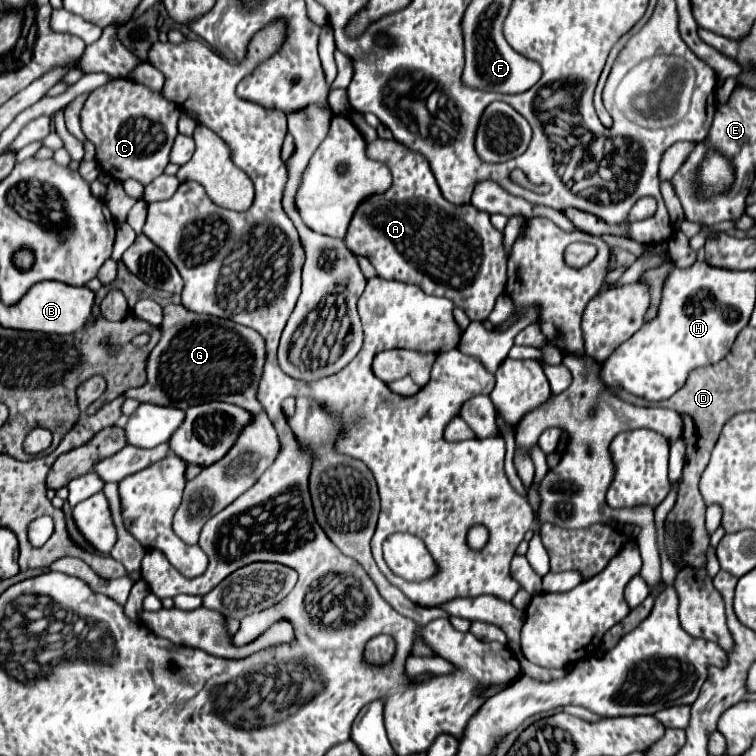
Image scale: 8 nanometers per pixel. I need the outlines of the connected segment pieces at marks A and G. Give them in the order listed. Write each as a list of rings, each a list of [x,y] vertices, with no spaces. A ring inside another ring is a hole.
[[[378,138],[368,144],[366,152],[372,160],[388,164],[394,182],[386,194],[372,196],[360,204],[344,238],[348,248],[358,256],[366,256],[380,278],[412,282],[426,294],[452,300],[468,314],[470,320],[486,320],[496,304],[496,298],[506,290],[506,256],[502,246],[502,232],[490,224],[490,214],[472,208],[472,204],[448,204],[438,192],[438,184],[428,162],[420,154],[404,148],[400,142]]]
[[[168,304],[160,324],[162,338],[148,356],[148,380],[140,388],[124,392],[126,398],[186,410],[210,400],[230,402],[248,412],[260,412],[256,384],[264,366],[266,350],[262,336],[232,320],[196,314],[182,304]]]

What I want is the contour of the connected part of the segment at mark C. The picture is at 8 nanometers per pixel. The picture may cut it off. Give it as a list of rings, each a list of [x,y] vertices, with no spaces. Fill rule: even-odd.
[[[114,78],[90,94],[80,118],[84,136],[96,146],[100,168],[114,180],[134,178],[146,186],[168,164],[170,148],[178,134],[180,108],[166,100],[162,92],[128,78]]]

